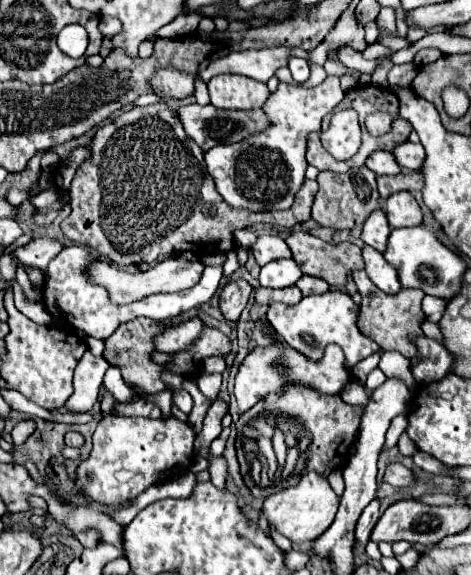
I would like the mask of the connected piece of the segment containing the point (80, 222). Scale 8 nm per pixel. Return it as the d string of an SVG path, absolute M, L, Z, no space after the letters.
M159 101L149 107L133 107L95 133L91 141L91 159L79 165L77 175L71 183L71 215L61 223L61 229L71 241L93 247L99 255L117 265L153 263L161 253L175 255L181 251L191 251L201 257L231 251L235 247L233 233L259 221L285 227L305 223L307 219L311 219L315 193L317 181L307 179L295 193L295 203L287 211L277 211L277 215L257 215L253 211L239 211L223 203L223 197L215 191L213 179L207 175L203 151L187 137L183 125L179 123L179 117L169 109L169 105Z

